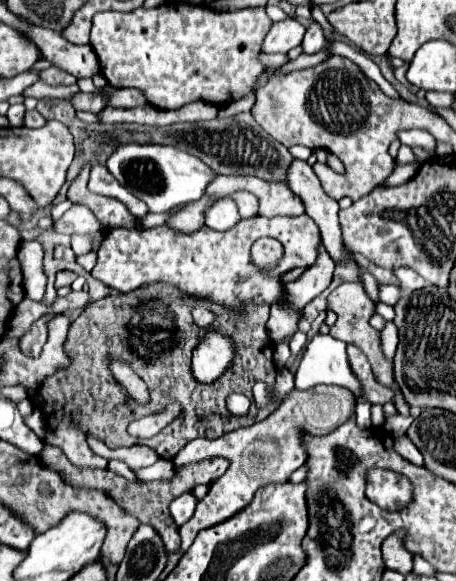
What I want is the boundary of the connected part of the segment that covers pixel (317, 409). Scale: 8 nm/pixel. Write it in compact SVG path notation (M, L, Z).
M315 386L311 390L297 390L293 388L283 404L279 406L277 412L273 412L269 418L247 426L233 430L217 440L207 440L207 438L197 438L189 442L175 458L173 464L175 468L184 466L187 462L199 462L199 460L209 460L211 456L221 456L229 458L231 466L227 472L211 484L209 494L197 504L195 514L179 528L181 532L181 550L189 550L193 544L197 532L211 528L215 524L221 524L223 520L235 516L241 512L255 496L255 492L271 482L287 482L289 476L305 464L307 454L301 442L303 434L315 434L315 436L325 436L327 432L333 432L341 424L345 424L351 416L355 416L355 398L349 390L341 386Z

